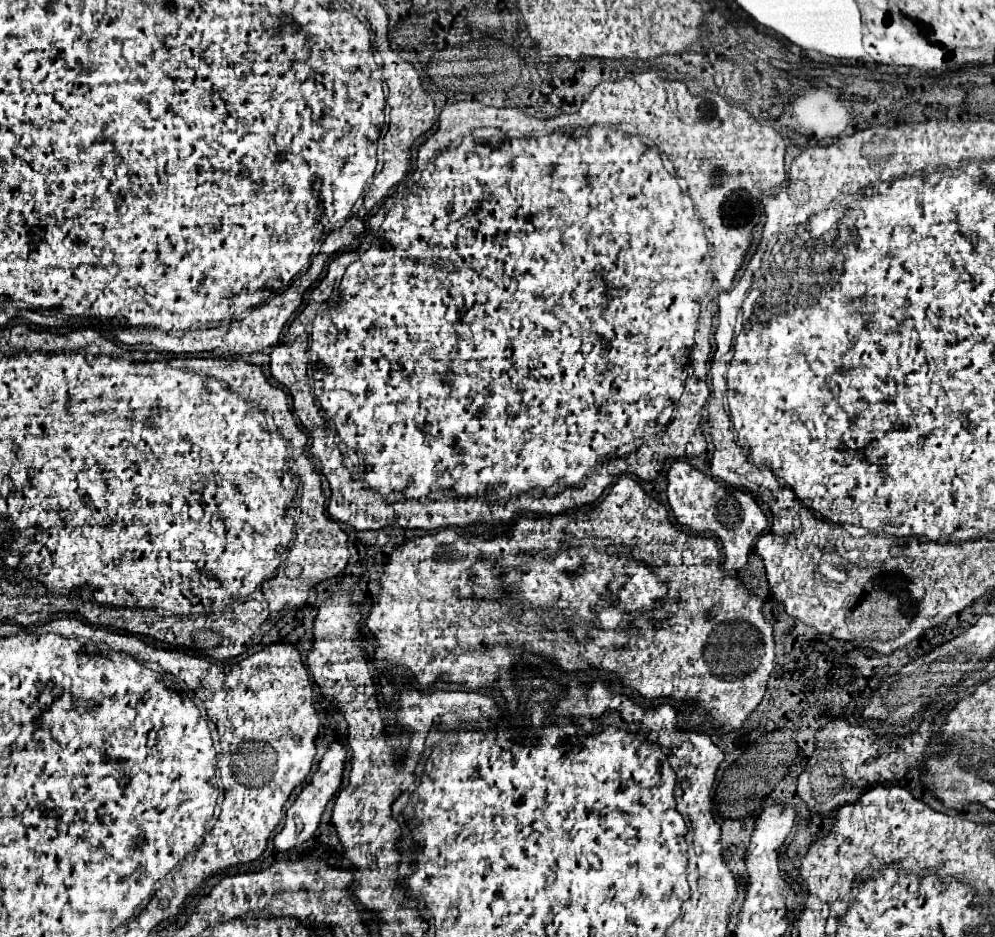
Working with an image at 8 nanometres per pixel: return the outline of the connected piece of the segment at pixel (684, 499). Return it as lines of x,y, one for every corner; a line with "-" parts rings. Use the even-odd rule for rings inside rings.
685,460
671,464
667,472
667,496
679,524
699,534
719,536
725,550
725,570
741,570
747,564
749,550
767,526
767,518
753,496
721,486
721,482
715,482
713,478
695,470

